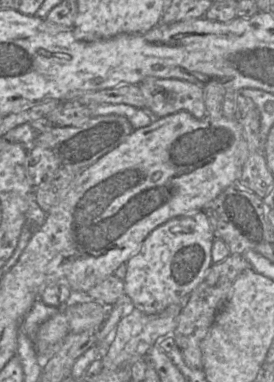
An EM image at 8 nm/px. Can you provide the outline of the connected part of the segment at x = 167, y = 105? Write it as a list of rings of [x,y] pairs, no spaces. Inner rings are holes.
[[[146,78],[141,83],[145,108],[162,118],[179,111],[187,111],[196,119],[206,116],[203,87],[180,79]]]

